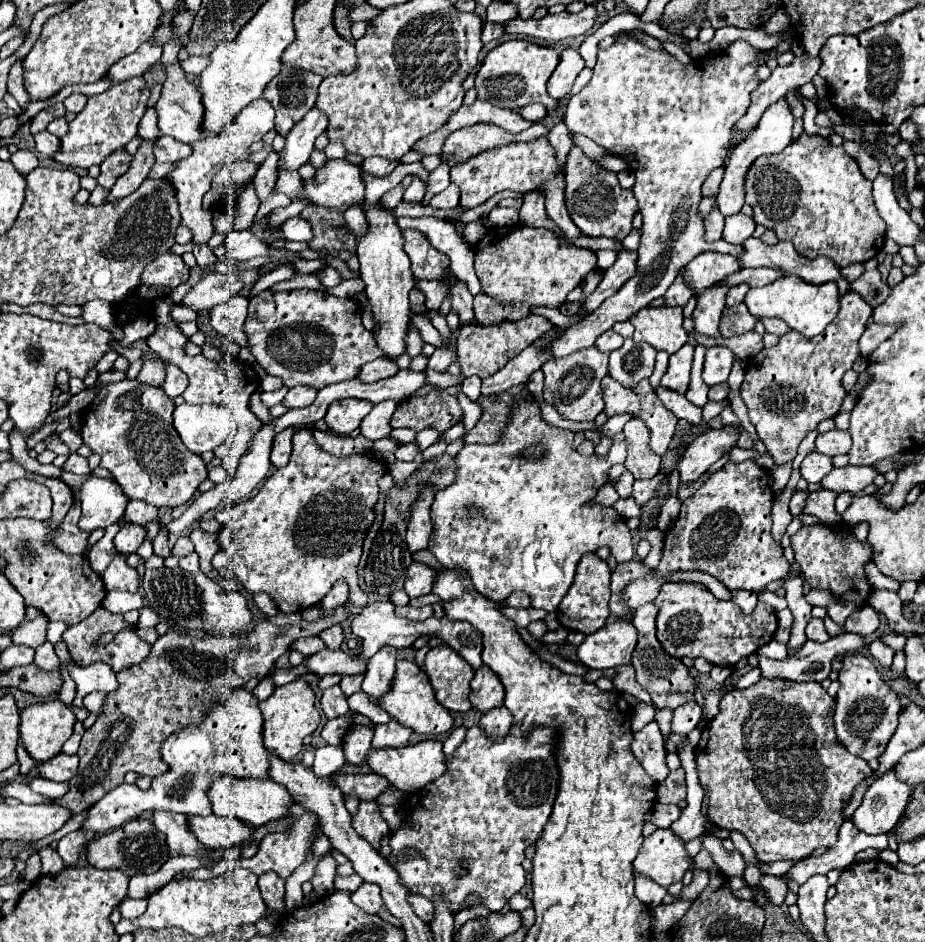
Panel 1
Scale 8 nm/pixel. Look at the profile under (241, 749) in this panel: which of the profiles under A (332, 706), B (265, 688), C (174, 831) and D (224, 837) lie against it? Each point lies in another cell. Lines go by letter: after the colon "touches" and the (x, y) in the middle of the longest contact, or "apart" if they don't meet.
A: apart
B: touches (255, 696)
C: touches (170, 810)
D: touches (200, 815)

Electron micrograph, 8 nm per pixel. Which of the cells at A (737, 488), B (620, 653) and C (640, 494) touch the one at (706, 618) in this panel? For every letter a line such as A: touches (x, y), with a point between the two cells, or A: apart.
A: touches (659, 590)
B: apart
C: apart

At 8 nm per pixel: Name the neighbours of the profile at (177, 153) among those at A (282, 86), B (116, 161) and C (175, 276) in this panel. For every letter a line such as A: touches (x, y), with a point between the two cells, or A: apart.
A: apart
B: apart
C: apart

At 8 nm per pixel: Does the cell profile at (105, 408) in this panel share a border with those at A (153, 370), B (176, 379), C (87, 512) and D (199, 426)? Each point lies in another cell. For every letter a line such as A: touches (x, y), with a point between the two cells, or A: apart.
A: touches (147, 383)
B: touches (166, 393)
C: touches (121, 488)
D: touches (179, 435)

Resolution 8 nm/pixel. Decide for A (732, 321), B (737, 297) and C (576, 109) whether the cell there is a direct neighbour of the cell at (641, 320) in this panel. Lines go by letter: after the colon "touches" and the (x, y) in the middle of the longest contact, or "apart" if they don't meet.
A: apart
B: apart
C: touches (638, 311)

